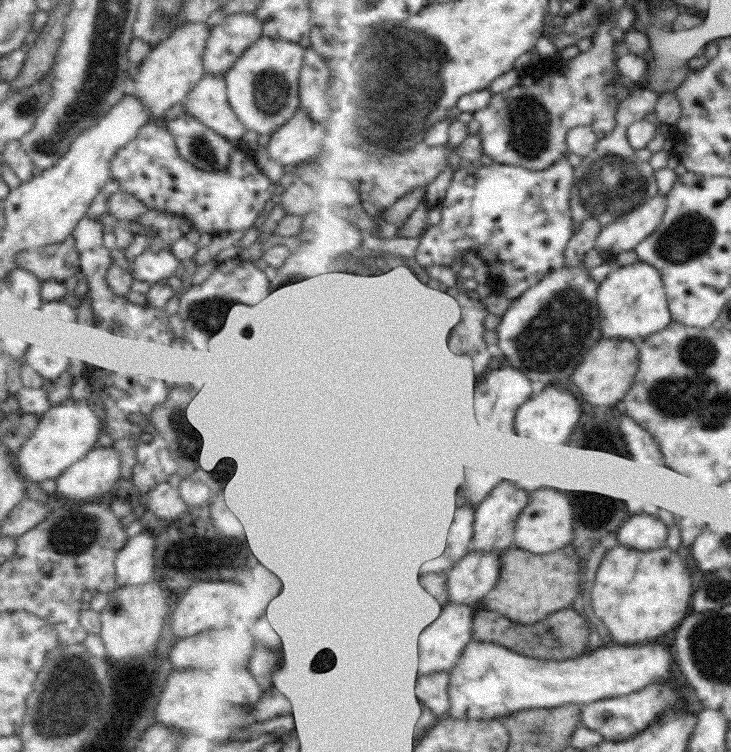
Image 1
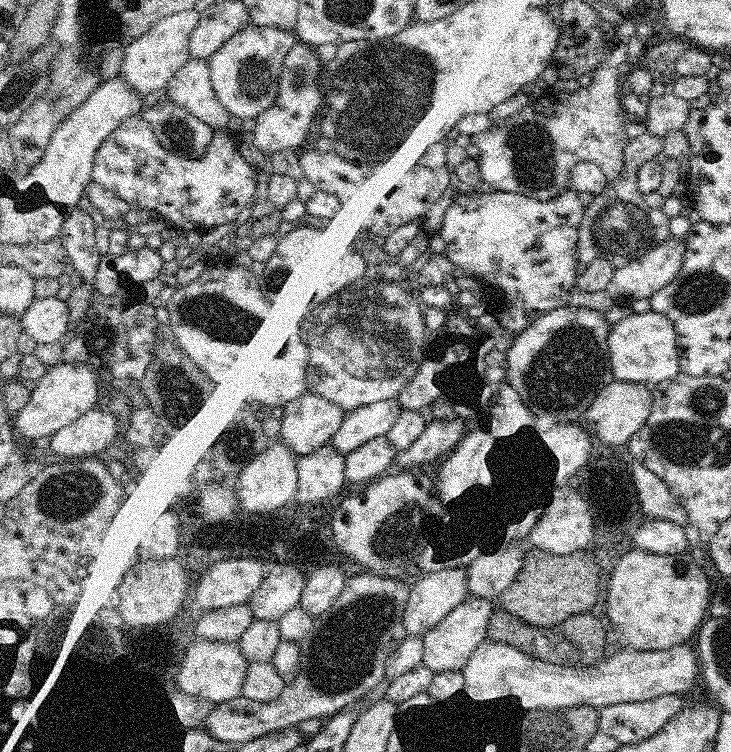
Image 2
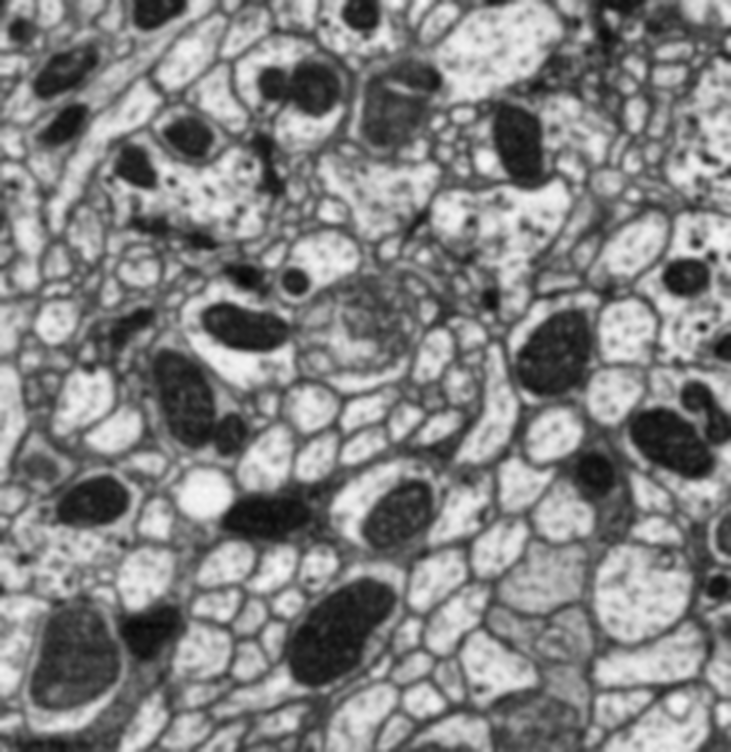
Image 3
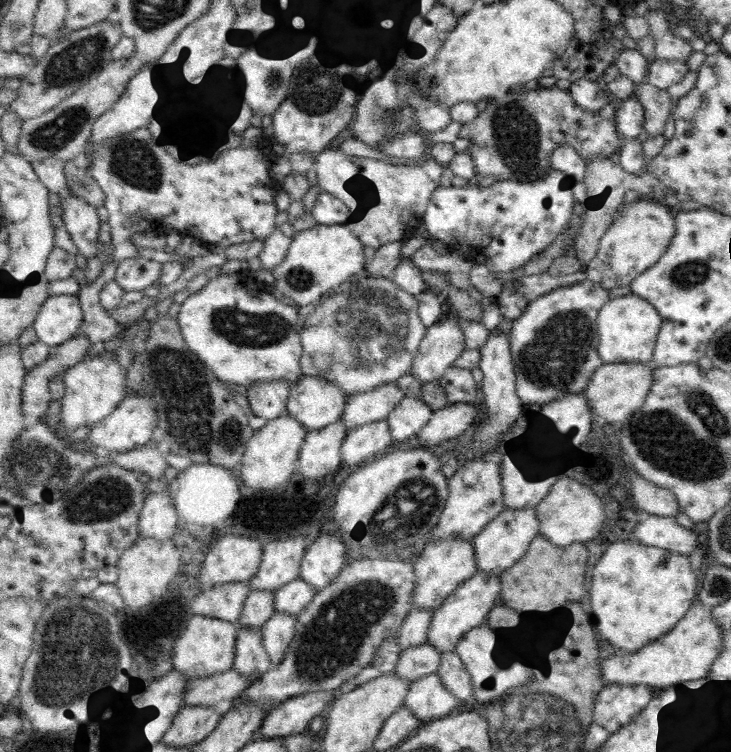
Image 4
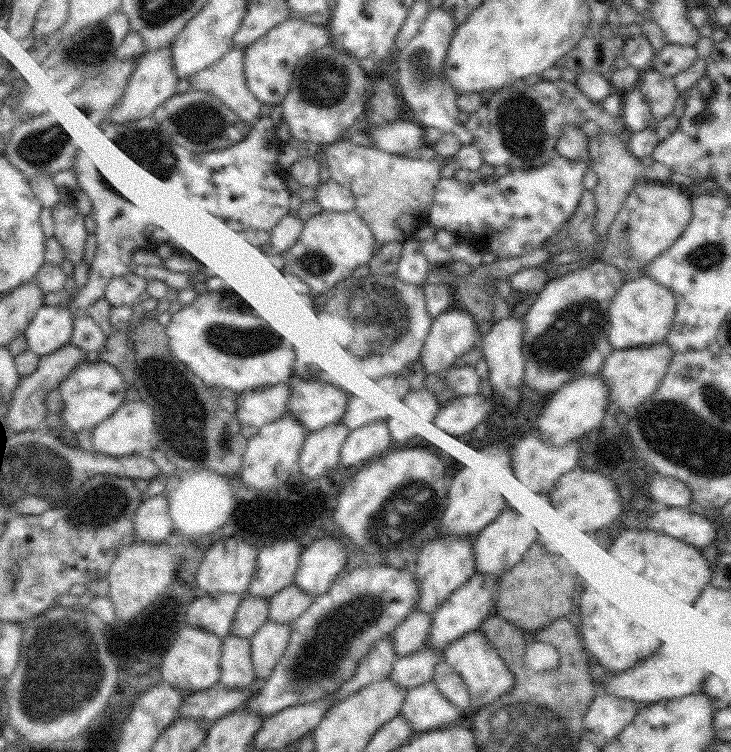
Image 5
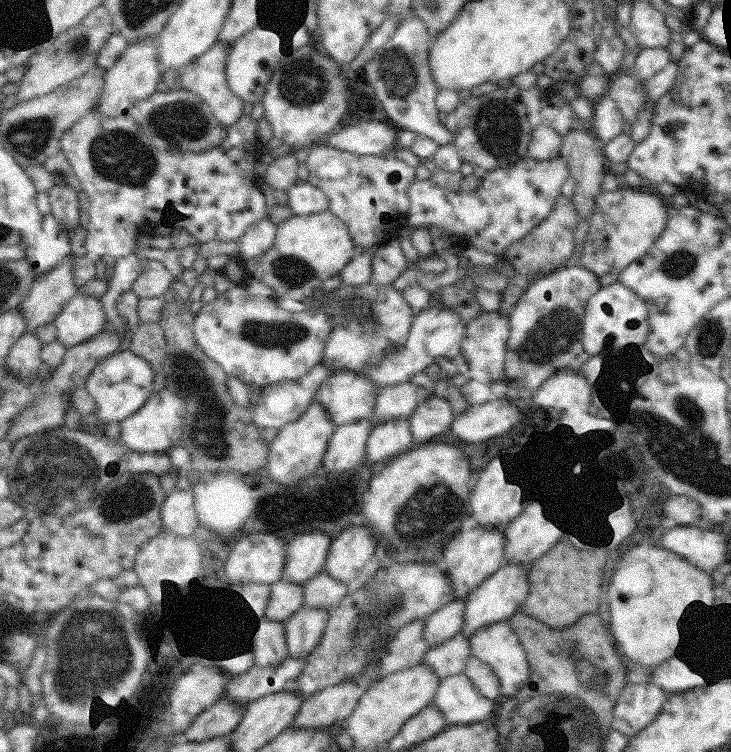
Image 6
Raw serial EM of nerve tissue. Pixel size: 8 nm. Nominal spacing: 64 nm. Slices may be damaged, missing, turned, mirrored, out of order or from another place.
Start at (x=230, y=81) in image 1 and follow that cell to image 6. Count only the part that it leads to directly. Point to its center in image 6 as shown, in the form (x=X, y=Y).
(x=252, y=61)

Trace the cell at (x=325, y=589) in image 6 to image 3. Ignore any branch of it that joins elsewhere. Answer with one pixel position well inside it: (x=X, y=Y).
(x=288, y=605)

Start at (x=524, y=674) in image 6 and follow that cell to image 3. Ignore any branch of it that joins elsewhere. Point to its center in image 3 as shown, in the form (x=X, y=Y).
(x=494, y=670)

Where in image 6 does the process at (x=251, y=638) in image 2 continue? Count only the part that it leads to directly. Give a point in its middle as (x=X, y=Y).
(x=287, y=598)

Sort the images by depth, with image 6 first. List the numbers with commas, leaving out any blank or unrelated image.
6, 5, 4, 3, 2, 1

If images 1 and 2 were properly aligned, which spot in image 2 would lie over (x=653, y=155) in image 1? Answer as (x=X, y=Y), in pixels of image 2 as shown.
(x=665, y=201)

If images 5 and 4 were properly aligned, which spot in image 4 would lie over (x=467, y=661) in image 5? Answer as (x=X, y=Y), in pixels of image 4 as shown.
(x=476, y=651)

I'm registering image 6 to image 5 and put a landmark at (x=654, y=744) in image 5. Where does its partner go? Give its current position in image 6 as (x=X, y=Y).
(x=684, y=733)

